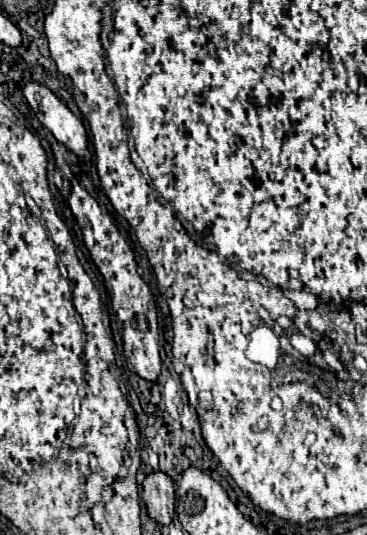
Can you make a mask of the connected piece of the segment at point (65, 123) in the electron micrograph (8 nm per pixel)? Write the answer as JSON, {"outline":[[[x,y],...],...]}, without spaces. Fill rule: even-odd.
{"outline":[[[29,82],[23,88],[23,96],[37,120],[53,132],[57,142],[65,144],[75,156],[81,158],[87,150],[87,132],[83,122],[43,84]]]}

